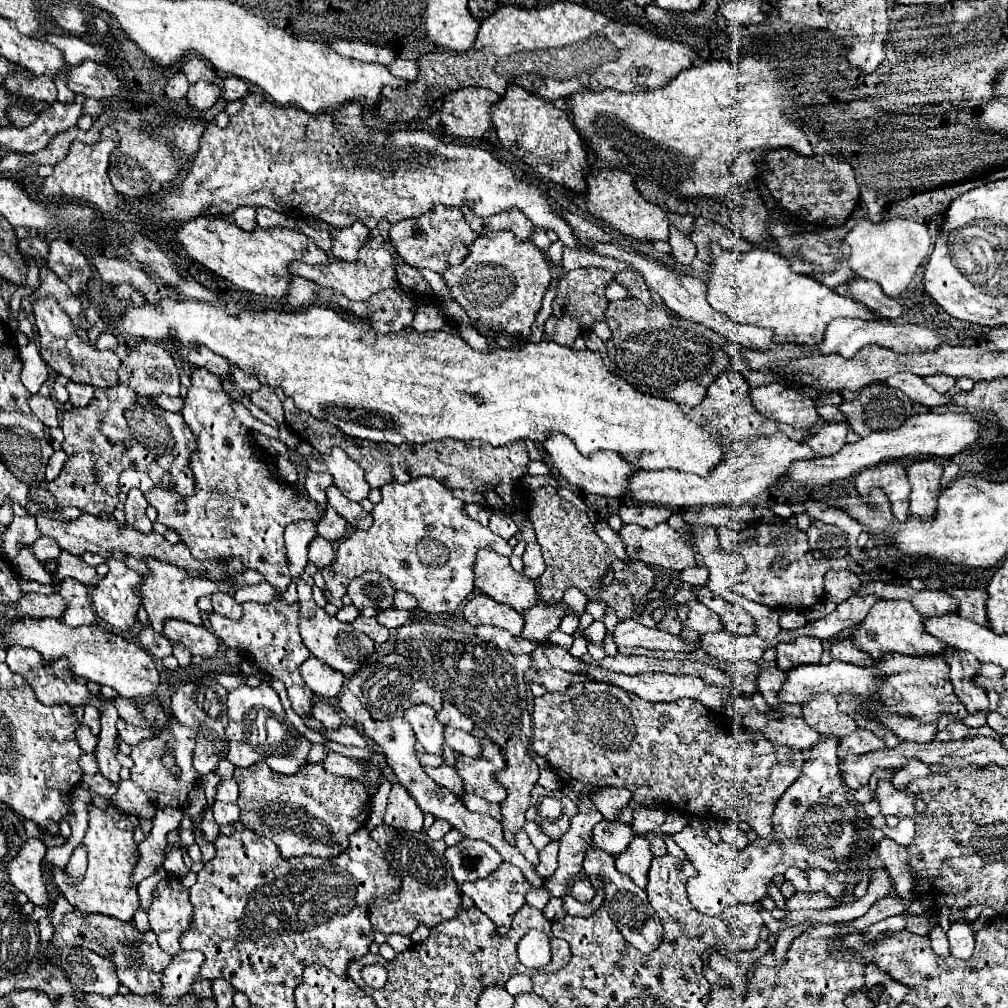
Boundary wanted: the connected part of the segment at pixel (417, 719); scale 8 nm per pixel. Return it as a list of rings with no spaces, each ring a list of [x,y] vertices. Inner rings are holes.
[[[411,706],[405,710],[405,718],[411,722],[417,742],[427,754],[443,754],[443,724],[435,718],[431,706]]]

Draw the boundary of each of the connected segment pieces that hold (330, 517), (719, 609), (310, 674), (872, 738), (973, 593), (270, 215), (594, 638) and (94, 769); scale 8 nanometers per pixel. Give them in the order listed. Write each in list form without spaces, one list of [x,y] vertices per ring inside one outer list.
[[[329,506],[323,520],[317,524],[317,536],[329,542],[339,542],[345,534],[347,534],[347,522],[339,514],[335,514],[335,510],[331,510]]]
[[[695,586],[695,596],[699,602],[703,602],[709,610],[713,610],[721,618],[723,630],[727,630],[731,634],[741,634],[741,636],[755,634],[753,618],[741,606],[735,606],[723,598],[715,596],[711,590],[707,590],[707,586]]]
[[[309,656],[307,662],[301,666],[301,676],[305,684],[319,696],[319,698],[333,698],[339,694],[345,676],[325,662],[317,660],[315,656]]]
[[[857,728],[855,734],[849,734],[847,738],[839,740],[841,752],[853,750],[855,754],[865,754],[865,752],[871,752],[871,750],[885,750],[885,748],[887,748],[885,742],[865,728]]]
[[[951,588],[945,592],[949,592],[951,596],[955,596],[959,600],[959,604],[961,604],[959,614],[963,618],[969,618],[971,622],[975,622],[979,626],[987,626],[987,608],[985,608],[987,592],[983,588],[975,588],[975,590]]]
[[[259,208],[257,210],[257,218],[255,218],[259,228],[271,228],[271,226],[279,226],[279,228],[291,228],[295,230],[297,224],[293,218],[285,218],[285,214],[279,214],[275,210],[269,208]]]
[[[602,620],[594,621],[587,629],[585,639],[588,643],[601,645],[606,634],[606,627]]]
[[[83,754],[83,758],[79,758],[79,766],[83,768],[85,774],[97,774],[99,772],[99,764],[97,764],[97,758],[95,754]]]

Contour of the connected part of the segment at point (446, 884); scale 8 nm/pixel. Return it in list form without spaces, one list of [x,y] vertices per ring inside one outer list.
[[[387,824],[371,830],[371,838],[379,844],[387,860],[391,862],[391,870],[395,870],[401,878],[401,886],[391,898],[375,898],[369,906],[369,920],[375,930],[383,934],[403,934],[409,936],[419,924],[427,928],[437,926],[439,922],[455,918],[461,910],[461,894],[451,874],[451,864],[445,858],[447,844],[443,840],[431,842],[425,832],[405,832],[395,830]]]

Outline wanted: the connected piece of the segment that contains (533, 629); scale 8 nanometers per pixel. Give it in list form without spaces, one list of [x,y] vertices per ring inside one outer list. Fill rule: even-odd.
[[[541,602],[525,612],[525,628],[521,634],[535,642],[545,640],[549,632],[559,628],[565,614],[567,614],[567,608],[563,606],[563,602],[555,604],[555,606],[545,606]]]

